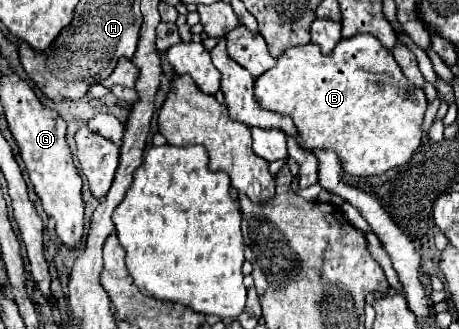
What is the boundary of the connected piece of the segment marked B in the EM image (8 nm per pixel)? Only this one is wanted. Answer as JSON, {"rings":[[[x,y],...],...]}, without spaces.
{"rings":[[[356,34],[336,44],[332,54],[324,56],[320,46],[306,44],[288,48],[274,68],[264,72],[256,80],[256,98],[262,108],[292,116],[298,130],[298,144],[306,150],[334,150],[346,174],[374,176],[400,166],[410,160],[422,140],[422,120],[428,108],[426,96],[420,88],[412,86],[404,78],[398,62],[390,50],[380,46],[380,40],[372,34]]]}

